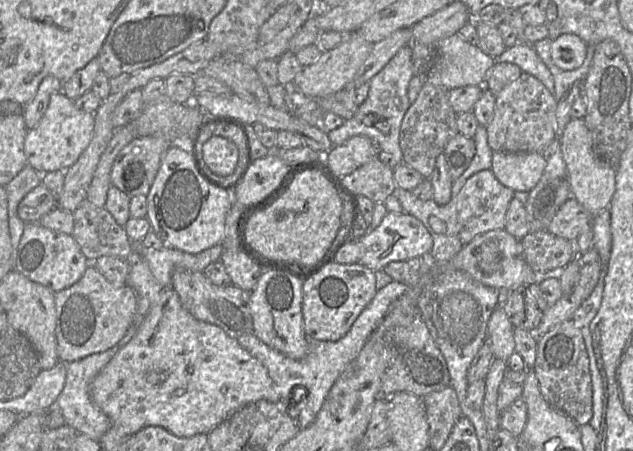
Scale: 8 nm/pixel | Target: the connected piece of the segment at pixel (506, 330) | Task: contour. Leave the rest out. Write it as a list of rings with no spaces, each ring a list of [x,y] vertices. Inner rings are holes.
[[[496,307],[488,321],[485,340],[495,358],[508,361],[515,352],[514,329],[505,312]]]

